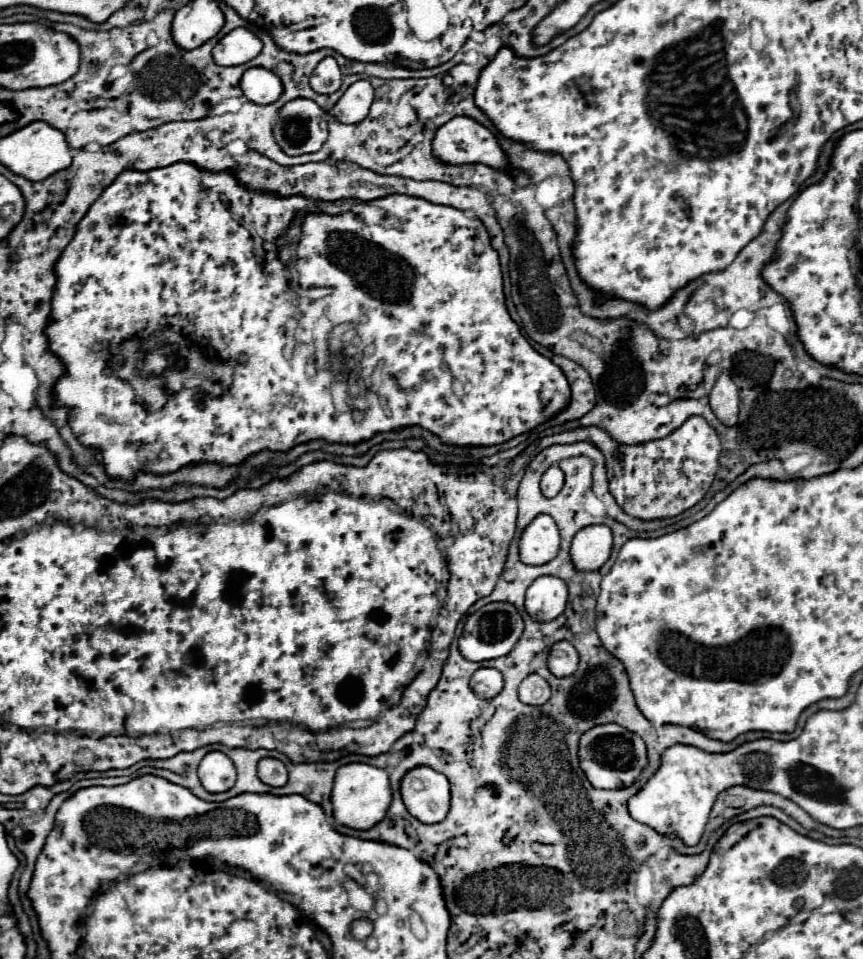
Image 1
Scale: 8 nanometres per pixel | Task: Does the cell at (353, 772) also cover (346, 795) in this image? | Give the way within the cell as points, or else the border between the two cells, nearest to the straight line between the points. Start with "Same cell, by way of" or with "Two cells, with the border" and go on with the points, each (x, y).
Same cell, by way of (344, 793)

